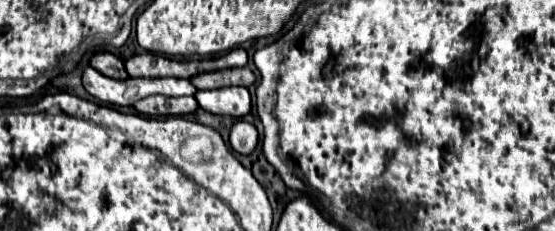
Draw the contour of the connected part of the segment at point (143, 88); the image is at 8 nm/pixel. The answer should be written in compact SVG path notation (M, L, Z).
M93 67L83 69L83 87L103 103L129 107L135 101L147 95L167 95L167 97L181 97L181 95L195 95L195 87L189 79L179 77L141 77L141 79L125 79L117 81L111 77L101 75Z

